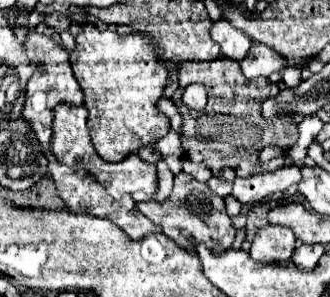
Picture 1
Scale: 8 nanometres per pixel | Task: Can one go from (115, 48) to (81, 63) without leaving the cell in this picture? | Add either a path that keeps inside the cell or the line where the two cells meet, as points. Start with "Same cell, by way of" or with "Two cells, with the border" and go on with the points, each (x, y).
Same cell, by way of (96, 56)

